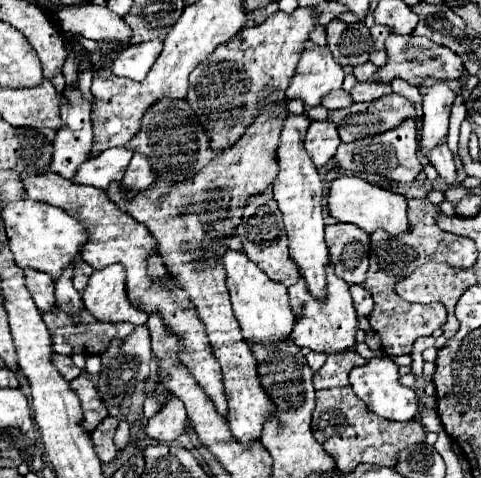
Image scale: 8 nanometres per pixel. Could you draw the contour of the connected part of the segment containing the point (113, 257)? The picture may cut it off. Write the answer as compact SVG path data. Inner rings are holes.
M40 172L40 174L24 174L20 176L26 196L30 200L40 200L52 206L62 208L72 218L80 220L84 224L84 230L88 232L88 240L84 244L84 250L80 258L90 264L94 270L102 270L110 264L122 264L126 268L126 294L128 300L140 308L146 314L158 314L166 328L180 338L180 352L178 360L188 368L192 378L198 386L204 388L204 392L210 396L212 404L216 406L216 412L220 416L228 416L228 406L224 400L224 384L220 376L220 366L216 364L216 358L212 356L212 350L208 348L208 338L204 332L204 324L200 324L200 318L196 316L196 310L192 308L192 300L188 300L188 292L180 286L180 282L174 280L172 272L168 272L166 282L154 282L154 278L146 270L146 260L152 254L158 254L156 238L144 228L144 224L136 222L132 216L122 212L104 190L92 188L92 186L80 186L72 180L66 180L62 176L56 176L54 172Z

